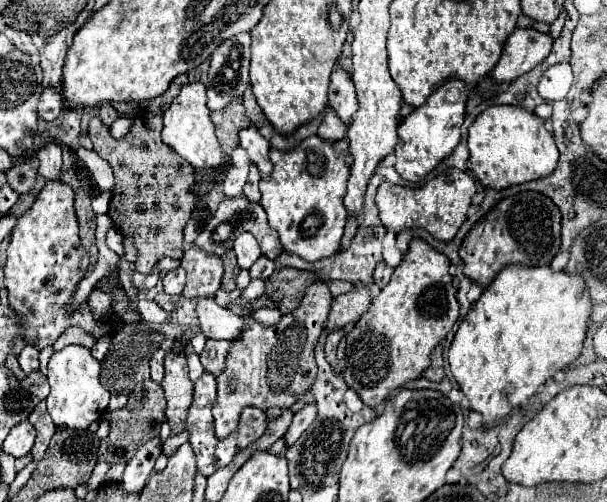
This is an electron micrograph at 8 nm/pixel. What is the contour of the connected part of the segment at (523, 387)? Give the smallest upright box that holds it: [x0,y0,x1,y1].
[449,264,591,428]

